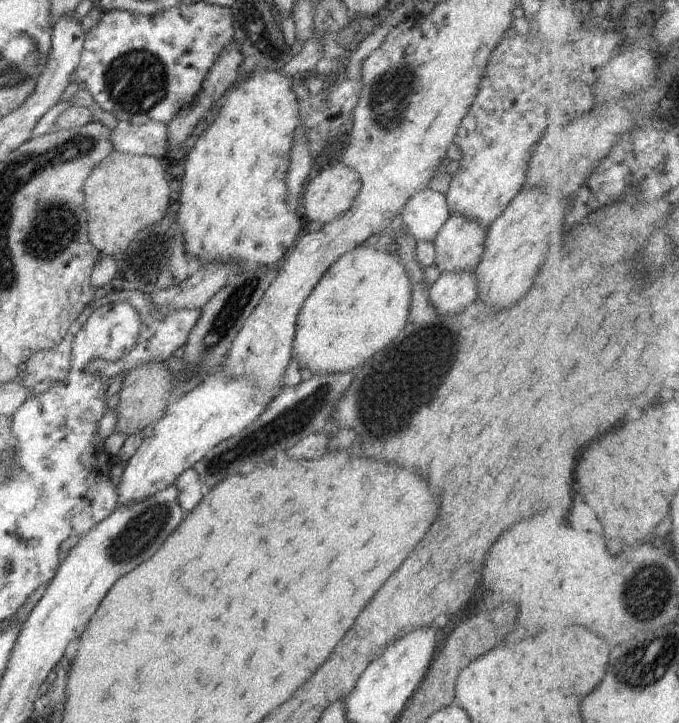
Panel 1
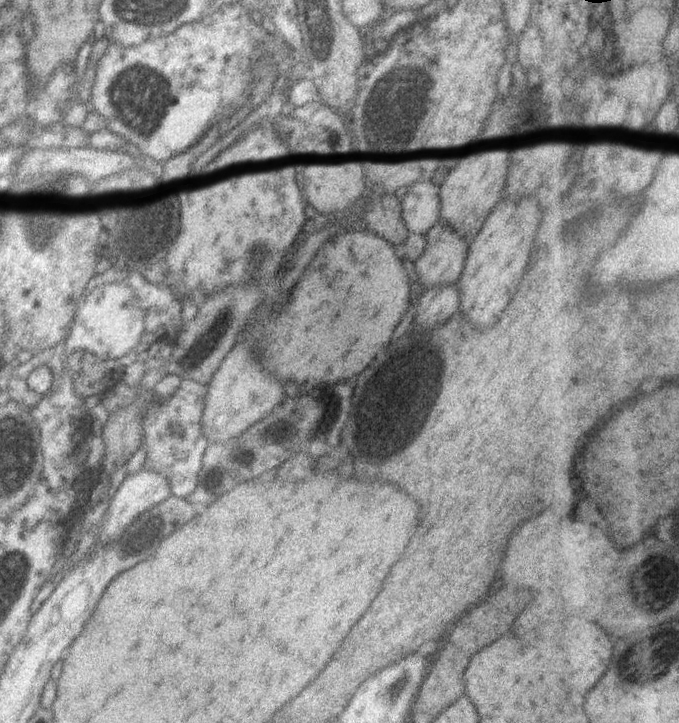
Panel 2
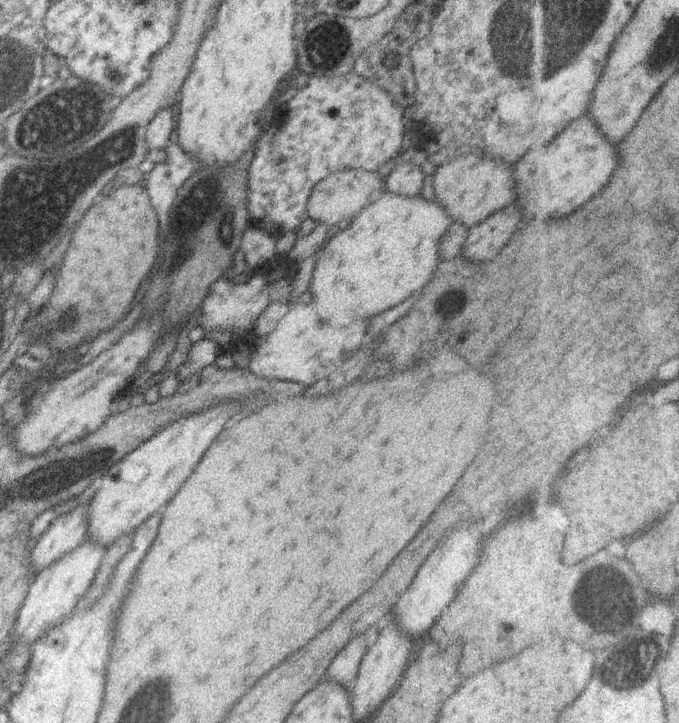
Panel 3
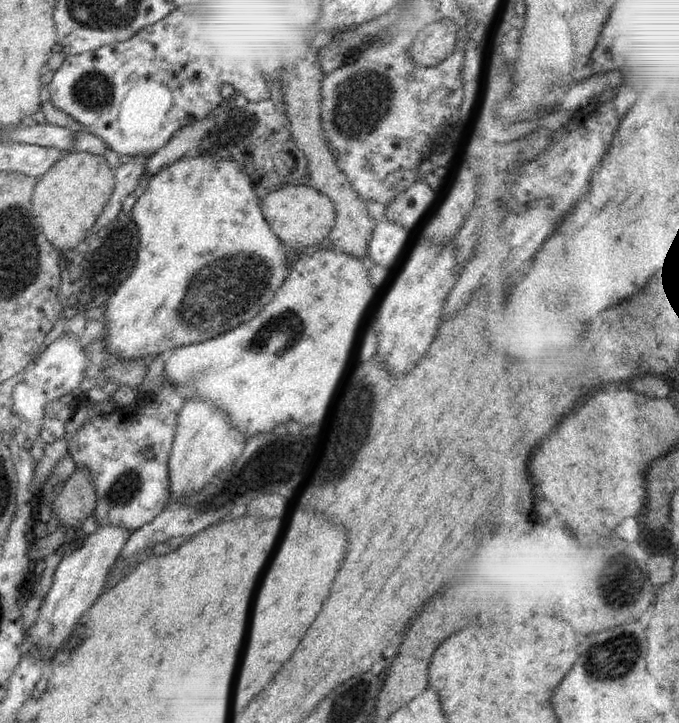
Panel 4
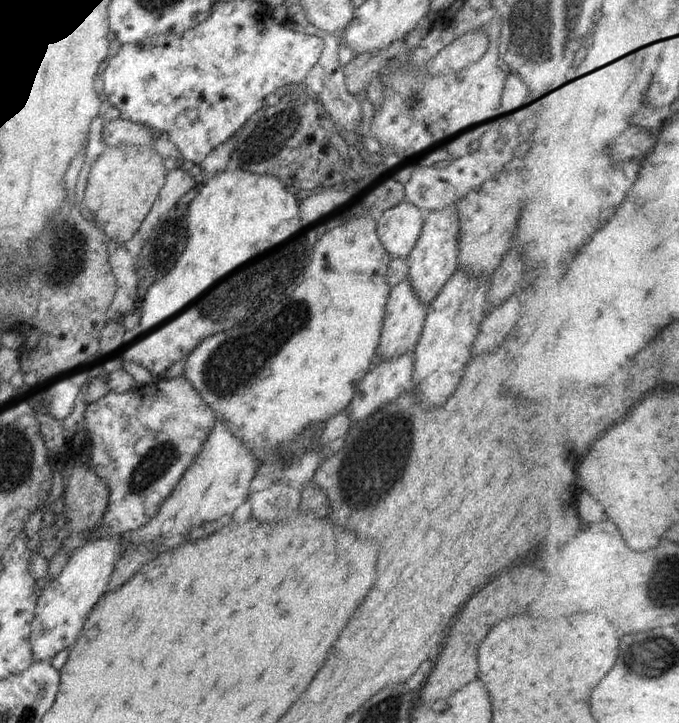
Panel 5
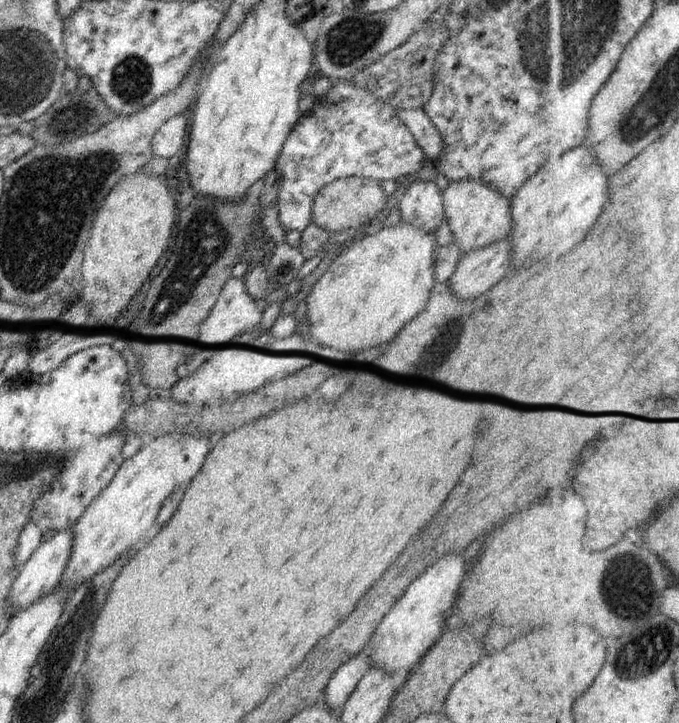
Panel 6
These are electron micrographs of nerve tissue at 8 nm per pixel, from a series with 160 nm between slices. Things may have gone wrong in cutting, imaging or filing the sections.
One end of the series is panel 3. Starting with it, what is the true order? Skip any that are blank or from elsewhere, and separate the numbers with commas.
3, 6, 1, 2, 4, 5

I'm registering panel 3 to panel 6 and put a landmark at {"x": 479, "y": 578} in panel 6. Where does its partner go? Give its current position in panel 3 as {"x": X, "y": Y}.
{"x": 468, "y": 594}

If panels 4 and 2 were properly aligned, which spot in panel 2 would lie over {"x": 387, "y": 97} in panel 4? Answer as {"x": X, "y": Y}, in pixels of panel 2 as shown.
{"x": 423, "y": 101}

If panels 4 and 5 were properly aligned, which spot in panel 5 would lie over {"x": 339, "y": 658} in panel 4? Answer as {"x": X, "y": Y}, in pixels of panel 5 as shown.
{"x": 383, "y": 654}

